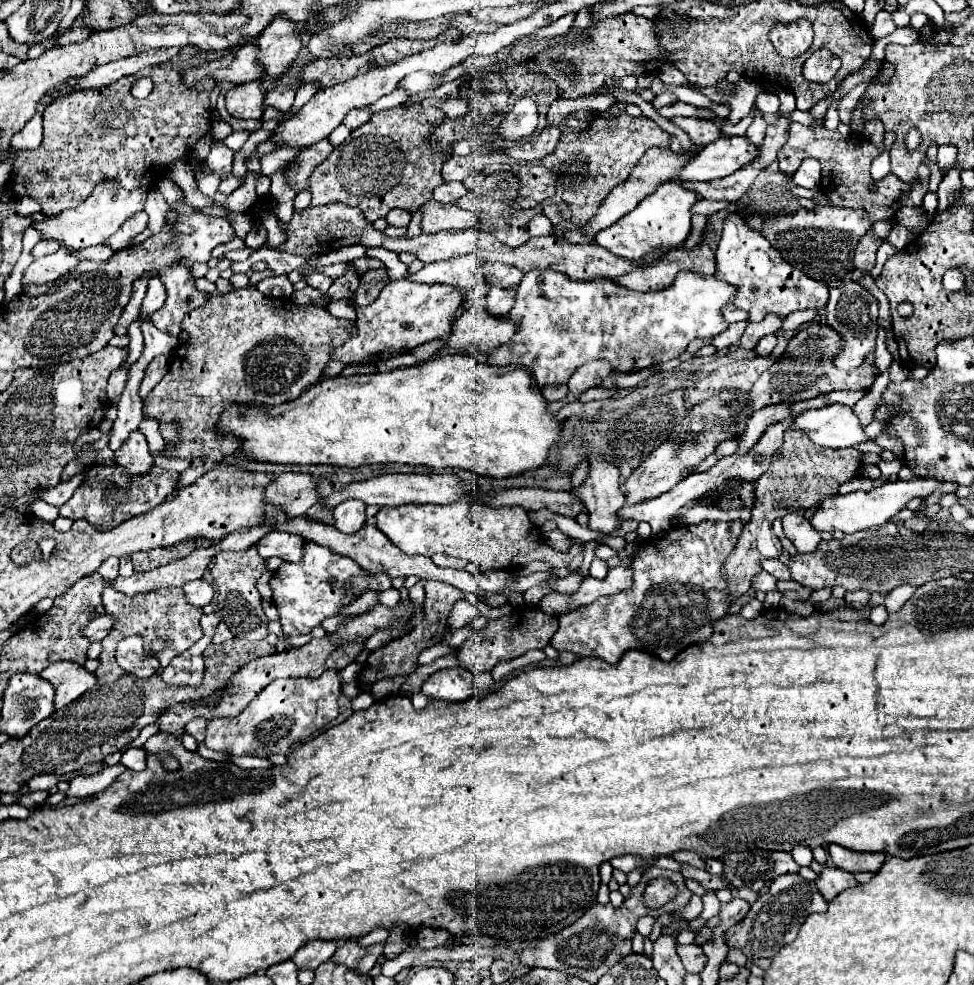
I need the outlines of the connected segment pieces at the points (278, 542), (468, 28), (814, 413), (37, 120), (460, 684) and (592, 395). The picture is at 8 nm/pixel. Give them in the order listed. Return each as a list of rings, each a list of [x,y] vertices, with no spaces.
[[[275,530],[275,532],[269,532],[269,536],[263,536],[255,546],[257,546],[259,556],[263,556],[263,558],[277,556],[281,560],[295,562],[295,560],[301,560],[303,544],[305,544],[305,540],[301,536]]]
[[[455,16],[455,18],[451,18],[449,28],[455,28],[455,30],[459,30],[463,34],[469,34],[469,32],[493,32],[495,24],[481,24],[473,16]]]
[[[841,404],[803,412],[793,420],[791,430],[805,432],[821,448],[849,448],[867,440],[859,418],[849,406]]]
[[[35,112],[35,116],[25,124],[23,130],[19,130],[17,134],[13,134],[11,138],[11,146],[17,150],[35,150],[41,146],[43,140],[43,126],[41,126],[43,114]]]
[[[465,668],[439,670],[425,680],[421,692],[431,700],[465,702],[475,694],[473,678],[475,676],[471,672],[465,672]]]
[[[591,388],[579,397],[579,401],[586,403],[592,400],[604,400],[611,398],[615,393],[616,391],[614,389]]]

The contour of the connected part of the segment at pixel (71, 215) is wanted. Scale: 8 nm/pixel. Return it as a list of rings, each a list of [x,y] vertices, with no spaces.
[[[101,180],[101,182],[103,184],[99,184],[87,196],[87,200],[81,206],[63,210],[57,216],[45,218],[41,222],[33,220],[33,228],[41,232],[41,240],[57,240],[61,246],[73,248],[73,250],[95,246],[95,244],[103,244],[111,234],[115,234],[121,228],[121,224],[125,220],[129,220],[133,214],[143,210],[143,204],[145,204],[145,198],[147,198],[143,188],[127,192],[119,184],[105,184],[105,180]]]

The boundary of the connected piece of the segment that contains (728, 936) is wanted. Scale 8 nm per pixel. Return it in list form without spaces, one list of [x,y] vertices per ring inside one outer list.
[[[783,874],[777,876],[769,890],[761,894],[761,898],[751,906],[745,920],[725,932],[725,942],[729,950],[743,950],[743,954],[747,956],[747,968],[751,968],[755,958],[773,958],[785,944],[793,942],[807,916],[825,910],[827,902],[813,882],[801,878],[799,874]]]

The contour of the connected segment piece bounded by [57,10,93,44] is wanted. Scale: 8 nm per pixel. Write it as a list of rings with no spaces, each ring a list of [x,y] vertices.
[[[83,10],[83,14],[73,22],[73,26],[71,26],[71,30],[67,32],[67,34],[63,34],[63,36],[59,36],[57,38],[57,44],[71,44],[71,42],[81,42],[81,40],[87,40],[87,36],[93,32],[93,30],[89,30],[87,26],[83,26],[83,16],[85,16],[87,12]]]

